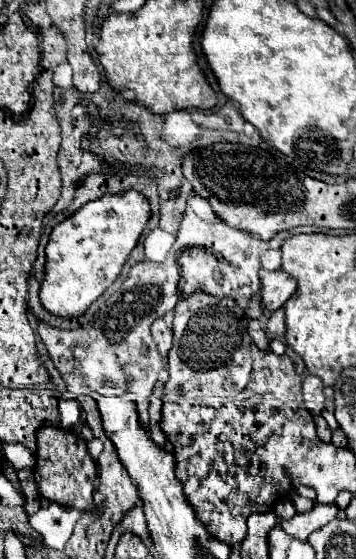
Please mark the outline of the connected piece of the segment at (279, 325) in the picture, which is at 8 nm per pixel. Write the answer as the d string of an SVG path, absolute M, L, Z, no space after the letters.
M282 308L276 310L270 316L270 320L266 324L266 336L268 336L268 340L276 340L276 338L284 336L284 332L286 332L286 322L284 320L286 320L286 314L284 314Z

